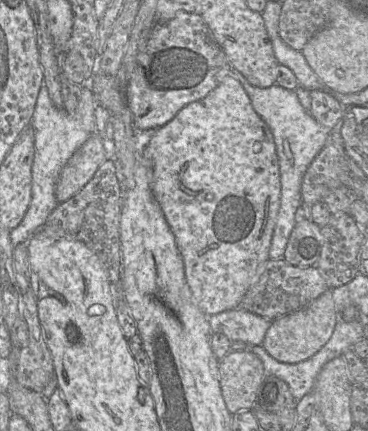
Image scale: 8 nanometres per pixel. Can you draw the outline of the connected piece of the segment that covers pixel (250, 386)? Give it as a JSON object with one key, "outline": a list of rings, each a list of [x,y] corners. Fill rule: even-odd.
{"outline":[[[229,351],[219,361],[221,391],[231,414],[253,408],[264,376],[262,361],[250,351]]]}

